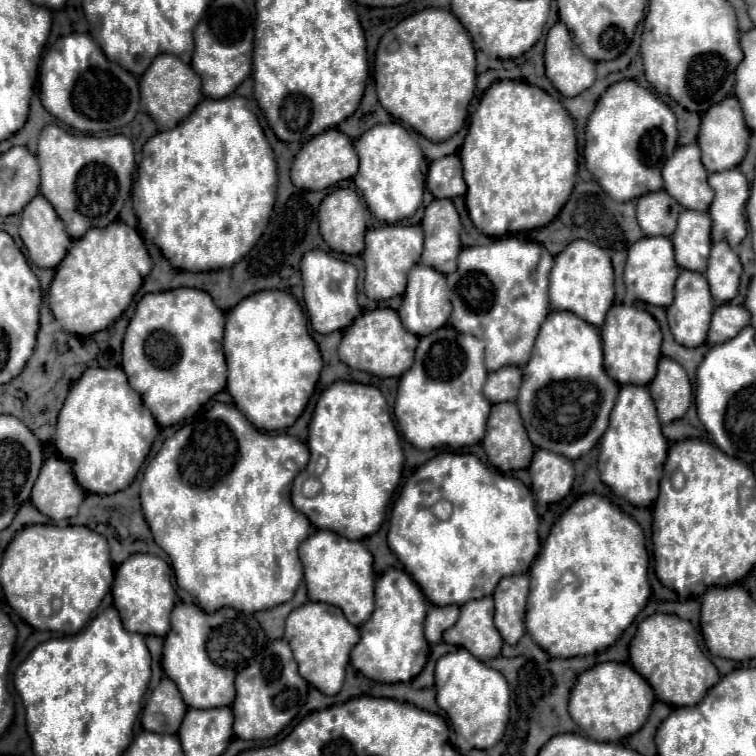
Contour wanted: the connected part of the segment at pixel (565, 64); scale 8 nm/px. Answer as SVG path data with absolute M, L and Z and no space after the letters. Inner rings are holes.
M563 22L553 24L547 32L545 70L553 86L567 98L581 94L595 82L595 62L581 54Z

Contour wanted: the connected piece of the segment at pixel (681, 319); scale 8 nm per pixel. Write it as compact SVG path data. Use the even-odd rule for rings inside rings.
M681 270L681 274L675 282L675 300L667 308L669 328L675 336L675 340L687 348L695 348L695 346L705 344L711 314L713 314L713 298L709 294L709 286L707 286L705 276L695 274L693 270Z

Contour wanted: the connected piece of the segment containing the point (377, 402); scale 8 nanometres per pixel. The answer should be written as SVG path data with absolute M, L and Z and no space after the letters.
M333 382L331 386L327 386L315 404L309 422L307 446L310 452L309 464L293 482L293 506L303 512L315 528L335 530L339 536L351 540L363 540L365 536L375 534L385 518L391 496L399 487L403 470L403 450L399 444L399 436L395 424L391 422L385 396L379 392L379 388L359 382Z

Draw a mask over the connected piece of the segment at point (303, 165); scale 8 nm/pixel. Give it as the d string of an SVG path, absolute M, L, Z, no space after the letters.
M329 128L323 134L317 134L315 138L307 140L303 148L297 152L293 166L291 166L291 182L301 190L325 190L339 180L353 178L357 174L357 154L353 150L351 138L347 138L337 128Z

